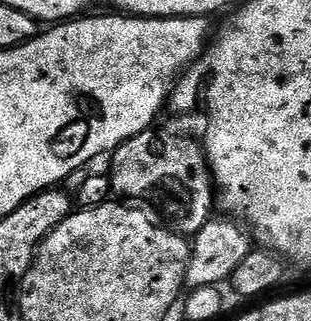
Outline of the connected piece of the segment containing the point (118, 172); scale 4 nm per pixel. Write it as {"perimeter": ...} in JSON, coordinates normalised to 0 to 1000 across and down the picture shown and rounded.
{"perimeter":[[[508,405],[450,414],[363,470],[347,523],[354,592],[383,623],[498,645],[534,679],[524,682],[531,704],[550,720],[588,738],[621,738],[675,692],[695,657],[695,598],[662,477],[633,430]]]}

